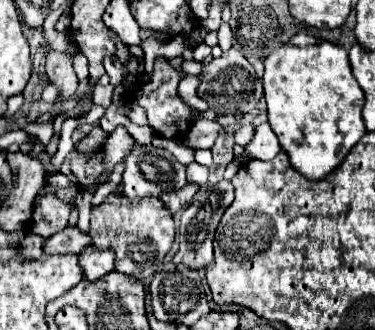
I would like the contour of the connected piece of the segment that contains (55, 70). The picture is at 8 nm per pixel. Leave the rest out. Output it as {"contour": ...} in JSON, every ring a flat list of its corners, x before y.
{"contour":[[50,51,48,53,48,61,46,61,48,77,50,77,52,85,62,89,62,97,54,103,54,109,58,109,64,99,72,97,72,93,78,87,78,77,76,77,76,73,72,69,72,57,74,57,72,51,66,51,66,53]]}

